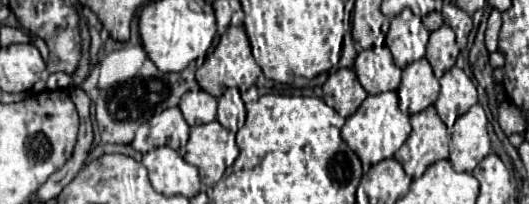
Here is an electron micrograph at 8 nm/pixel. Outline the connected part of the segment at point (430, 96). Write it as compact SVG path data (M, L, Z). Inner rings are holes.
M427 59L409 63L403 69L403 79L397 89L399 109L407 115L419 113L433 105L439 97L439 81Z

